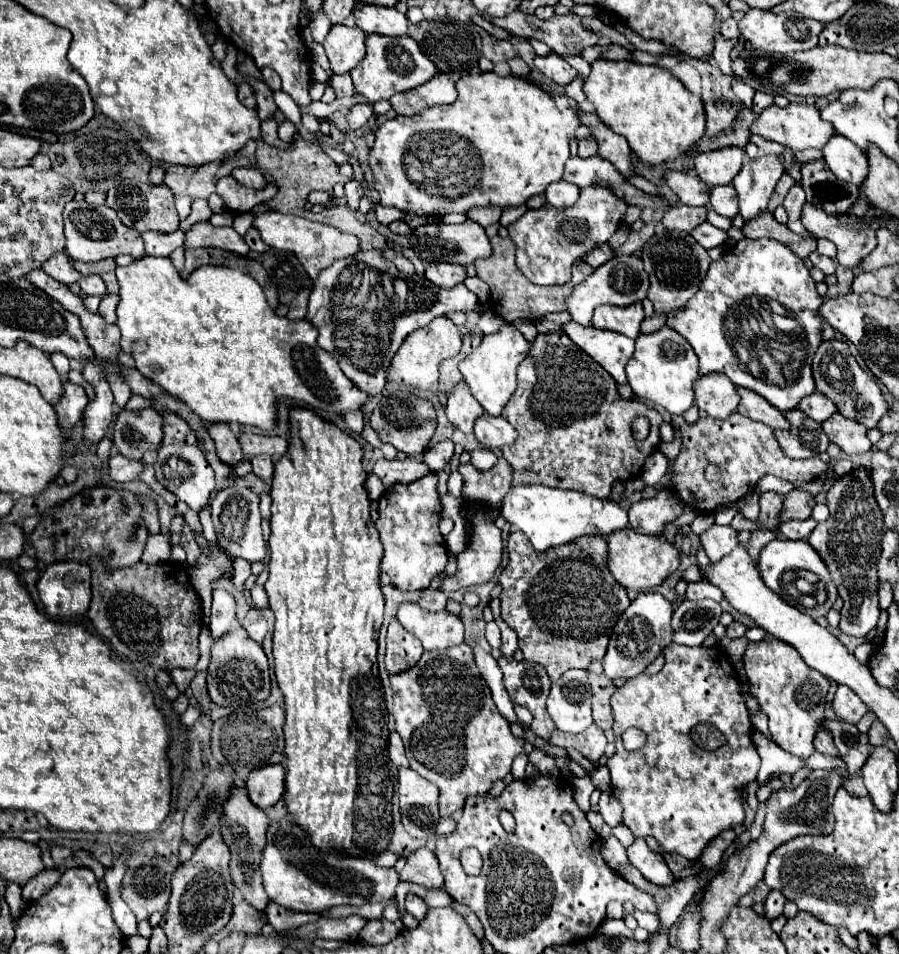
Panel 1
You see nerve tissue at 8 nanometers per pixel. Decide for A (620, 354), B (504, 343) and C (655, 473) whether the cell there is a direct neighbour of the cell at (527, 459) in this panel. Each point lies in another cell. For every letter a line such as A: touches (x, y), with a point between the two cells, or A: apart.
A: touches (590, 356)
B: touches (516, 379)
C: touches (645, 460)

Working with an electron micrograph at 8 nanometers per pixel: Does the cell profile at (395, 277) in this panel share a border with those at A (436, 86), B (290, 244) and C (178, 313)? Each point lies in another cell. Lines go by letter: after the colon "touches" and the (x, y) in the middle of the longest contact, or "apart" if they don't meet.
A: apart
B: touches (337, 260)
C: touches (335, 359)

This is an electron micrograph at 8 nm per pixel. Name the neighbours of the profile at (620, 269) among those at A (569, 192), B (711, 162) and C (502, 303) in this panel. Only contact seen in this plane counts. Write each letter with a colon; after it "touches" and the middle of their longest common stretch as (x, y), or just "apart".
A: apart
B: apart
C: touches (575, 286)

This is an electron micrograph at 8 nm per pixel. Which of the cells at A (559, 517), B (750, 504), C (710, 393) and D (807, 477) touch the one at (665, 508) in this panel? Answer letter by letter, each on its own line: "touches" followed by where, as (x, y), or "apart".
A: touches (628, 518)
B: apart
C: apart
D: touches (678, 496)

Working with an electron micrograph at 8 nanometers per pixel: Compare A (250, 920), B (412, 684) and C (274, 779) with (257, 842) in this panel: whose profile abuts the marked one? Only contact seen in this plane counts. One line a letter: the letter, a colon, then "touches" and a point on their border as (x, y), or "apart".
A: touches (250, 905)
B: apart
C: touches (252, 801)

